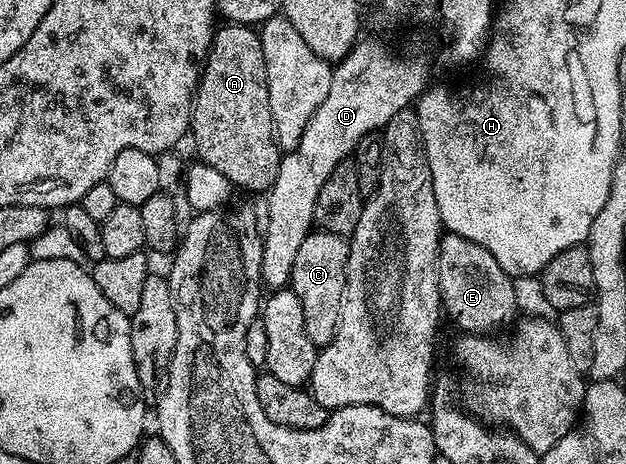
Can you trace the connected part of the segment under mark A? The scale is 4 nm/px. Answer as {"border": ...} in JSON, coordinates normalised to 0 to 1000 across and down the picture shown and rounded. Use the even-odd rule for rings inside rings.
{"border":[[[358,54],[345,63],[337,106],[321,142],[318,183],[312,188],[312,216],[305,224],[304,295],[312,295],[312,323],[329,358],[347,362],[353,379],[367,388],[371,403],[388,409],[431,409],[442,388],[449,325],[439,297],[436,241],[430,241],[430,172],[423,155],[423,112],[412,71],[398,56]]]}

